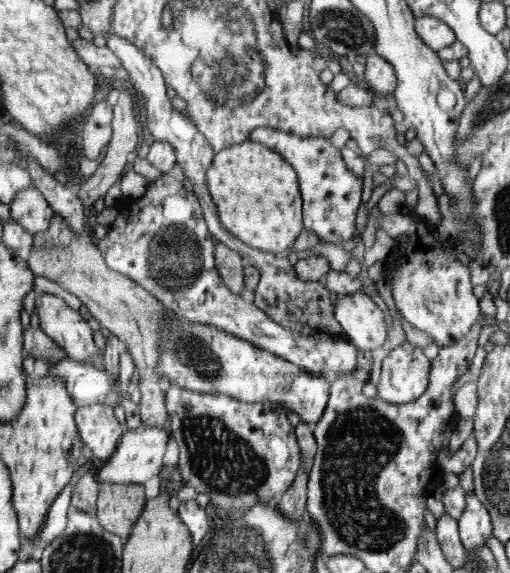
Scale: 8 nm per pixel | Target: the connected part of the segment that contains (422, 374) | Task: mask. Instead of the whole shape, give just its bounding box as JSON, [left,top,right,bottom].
[376,342,430,404]

